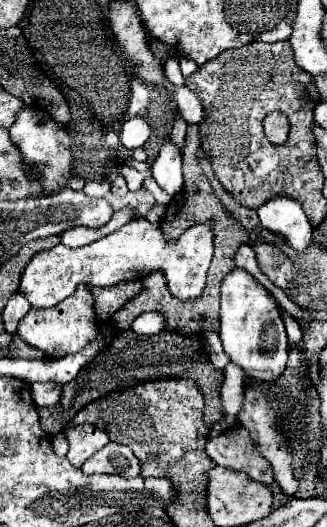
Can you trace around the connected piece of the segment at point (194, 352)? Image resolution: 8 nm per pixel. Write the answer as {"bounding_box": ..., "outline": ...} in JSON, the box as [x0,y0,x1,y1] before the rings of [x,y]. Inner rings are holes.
{"bounding_box":[40,331,224,435],"outline":[[[120,331],[114,335],[112,343],[98,355],[96,363],[88,367],[86,371],[80,371],[78,375],[78,387],[76,397],[70,409],[62,409],[60,403],[52,407],[40,407],[40,425],[48,435],[56,435],[64,427],[64,423],[78,413],[84,405],[90,401],[96,401],[116,389],[134,387],[138,383],[156,381],[156,379],[168,379],[168,377],[186,377],[194,379],[198,389],[204,395],[204,423],[206,427],[212,427],[222,419],[222,407],[220,407],[220,385],[224,379],[224,373],[216,371],[214,365],[208,359],[208,353],[202,343],[196,343],[190,337],[182,337],[178,333],[162,333],[162,335],[134,335],[132,331]]]}

